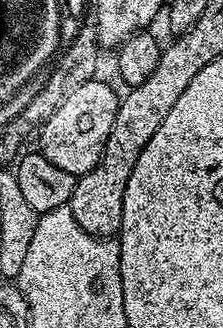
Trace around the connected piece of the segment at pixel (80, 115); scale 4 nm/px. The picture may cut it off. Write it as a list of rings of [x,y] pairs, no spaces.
[[[95,79],[88,83],[80,83],[56,111],[37,130],[37,152],[44,155],[56,167],[68,171],[73,177],[80,178],[96,163],[100,163],[100,155],[104,155],[104,147],[108,143],[108,135],[112,131],[112,123],[116,123],[116,111],[120,93],[117,93],[106,81]]]

